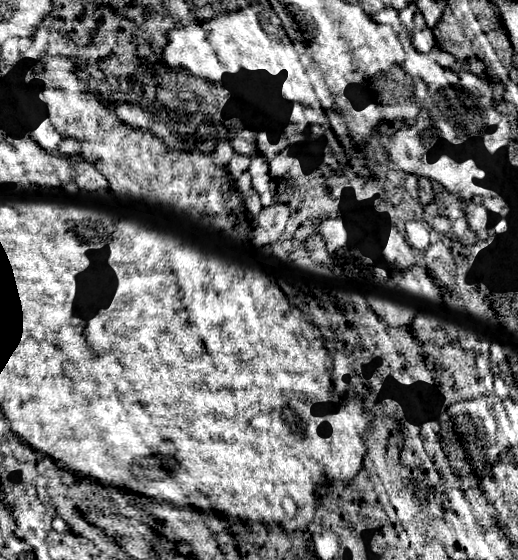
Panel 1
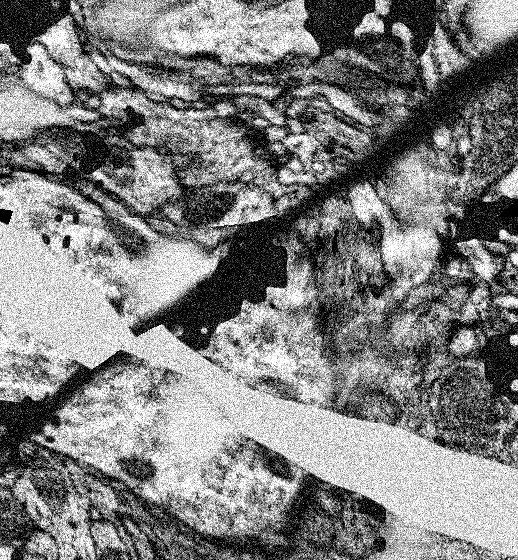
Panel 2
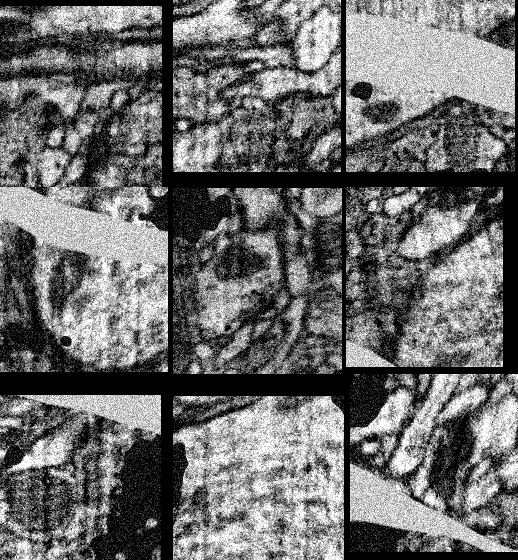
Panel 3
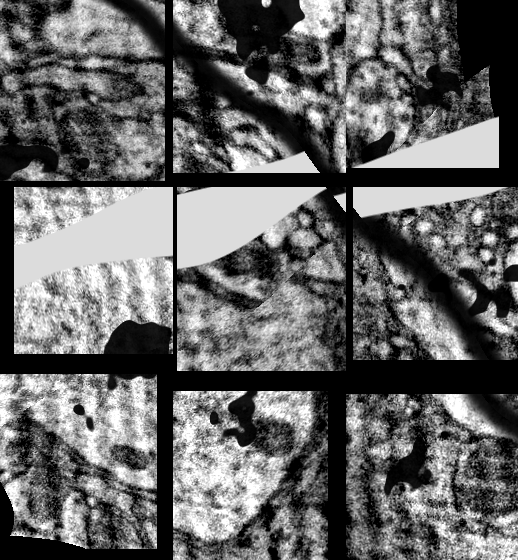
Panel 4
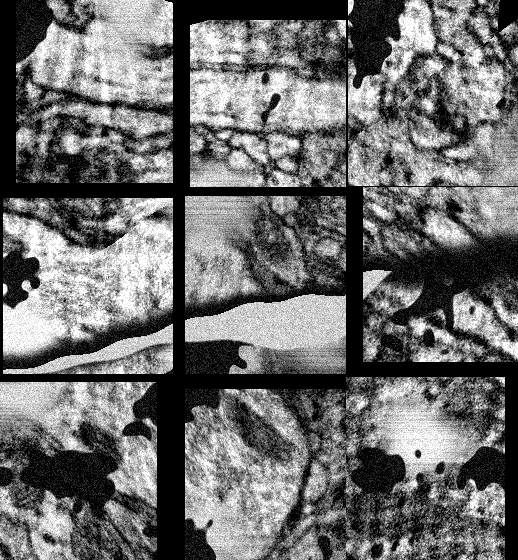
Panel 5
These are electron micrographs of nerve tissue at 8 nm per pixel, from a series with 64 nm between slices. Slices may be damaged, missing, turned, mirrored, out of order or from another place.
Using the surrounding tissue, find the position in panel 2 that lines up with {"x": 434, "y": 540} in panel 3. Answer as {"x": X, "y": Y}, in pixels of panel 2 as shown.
{"x": 428, "y": 293}

